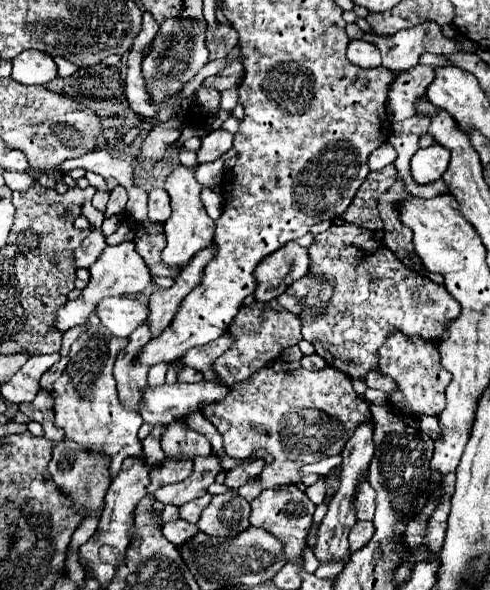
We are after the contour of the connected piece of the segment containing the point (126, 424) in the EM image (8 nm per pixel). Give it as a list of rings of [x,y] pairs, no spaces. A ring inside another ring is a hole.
[[[87,323],[85,331],[71,345],[65,373],[53,383],[55,425],[65,431],[67,439],[77,441],[89,449],[89,453],[109,457],[109,475],[117,475],[127,457],[141,455],[141,441],[137,439],[141,415],[123,407],[113,379],[115,357],[125,345],[127,339],[113,337],[113,333],[109,333],[103,325]]]

